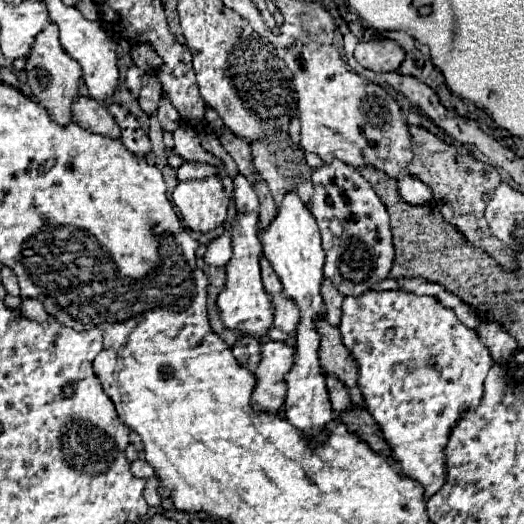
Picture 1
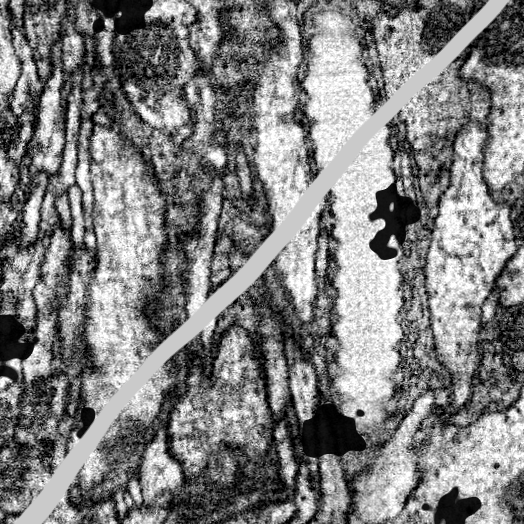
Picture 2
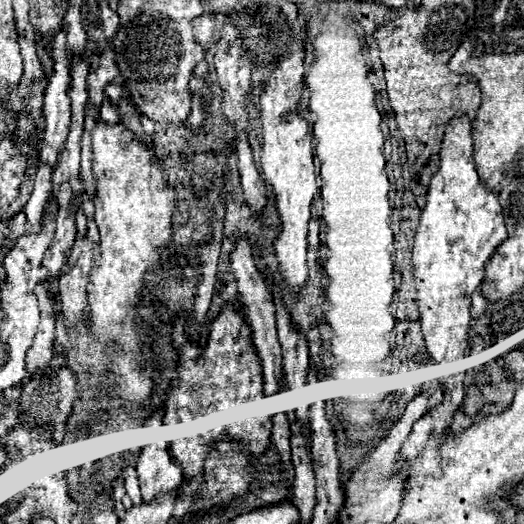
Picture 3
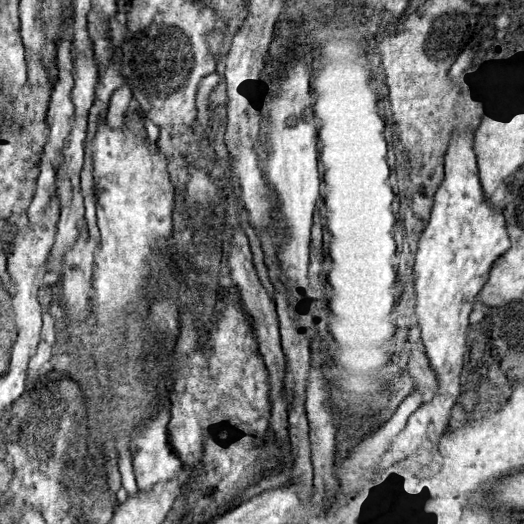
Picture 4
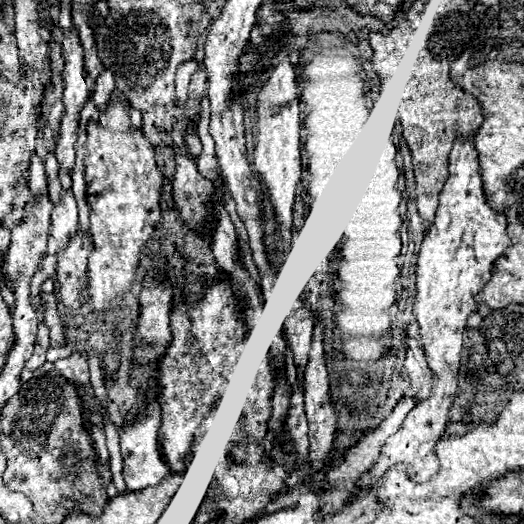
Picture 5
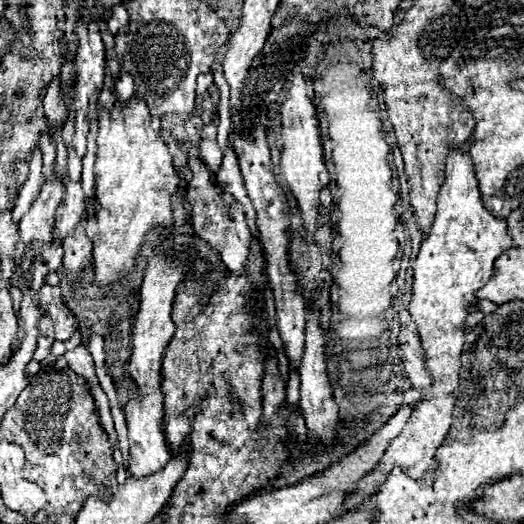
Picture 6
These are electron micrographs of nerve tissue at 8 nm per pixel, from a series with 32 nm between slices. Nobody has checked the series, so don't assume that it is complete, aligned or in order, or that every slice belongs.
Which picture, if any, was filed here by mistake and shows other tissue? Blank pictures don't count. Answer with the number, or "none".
1

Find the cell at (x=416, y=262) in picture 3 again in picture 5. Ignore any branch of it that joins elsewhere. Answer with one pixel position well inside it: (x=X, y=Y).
(x=455, y=264)

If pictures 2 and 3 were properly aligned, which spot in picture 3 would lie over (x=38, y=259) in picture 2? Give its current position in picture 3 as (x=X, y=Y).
(x=40, y=255)

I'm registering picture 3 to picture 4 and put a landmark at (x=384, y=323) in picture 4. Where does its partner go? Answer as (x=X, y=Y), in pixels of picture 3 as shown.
(x=383, y=314)

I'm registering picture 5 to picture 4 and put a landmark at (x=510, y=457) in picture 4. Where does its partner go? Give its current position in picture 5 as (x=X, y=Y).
(x=507, y=459)

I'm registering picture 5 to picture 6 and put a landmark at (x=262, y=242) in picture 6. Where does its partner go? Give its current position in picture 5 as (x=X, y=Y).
(x=243, y=231)

